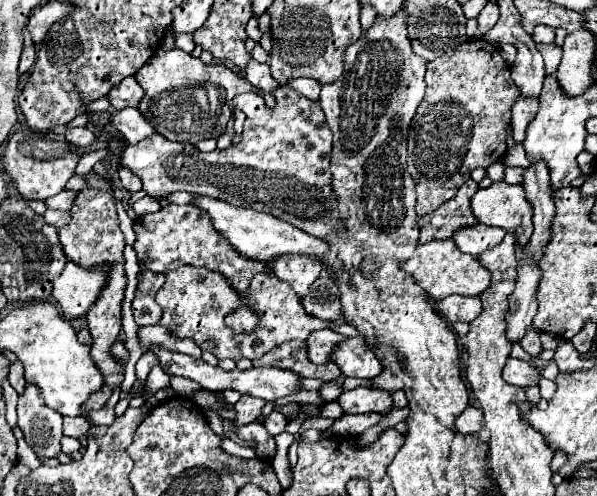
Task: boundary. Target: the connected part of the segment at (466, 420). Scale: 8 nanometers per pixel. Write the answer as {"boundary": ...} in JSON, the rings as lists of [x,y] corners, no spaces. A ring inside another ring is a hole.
{"boundary":[[[468,405],[466,411],[456,419],[456,431],[462,433],[462,435],[474,435],[474,433],[480,433],[484,427],[482,423],[482,413],[480,409]]]}

